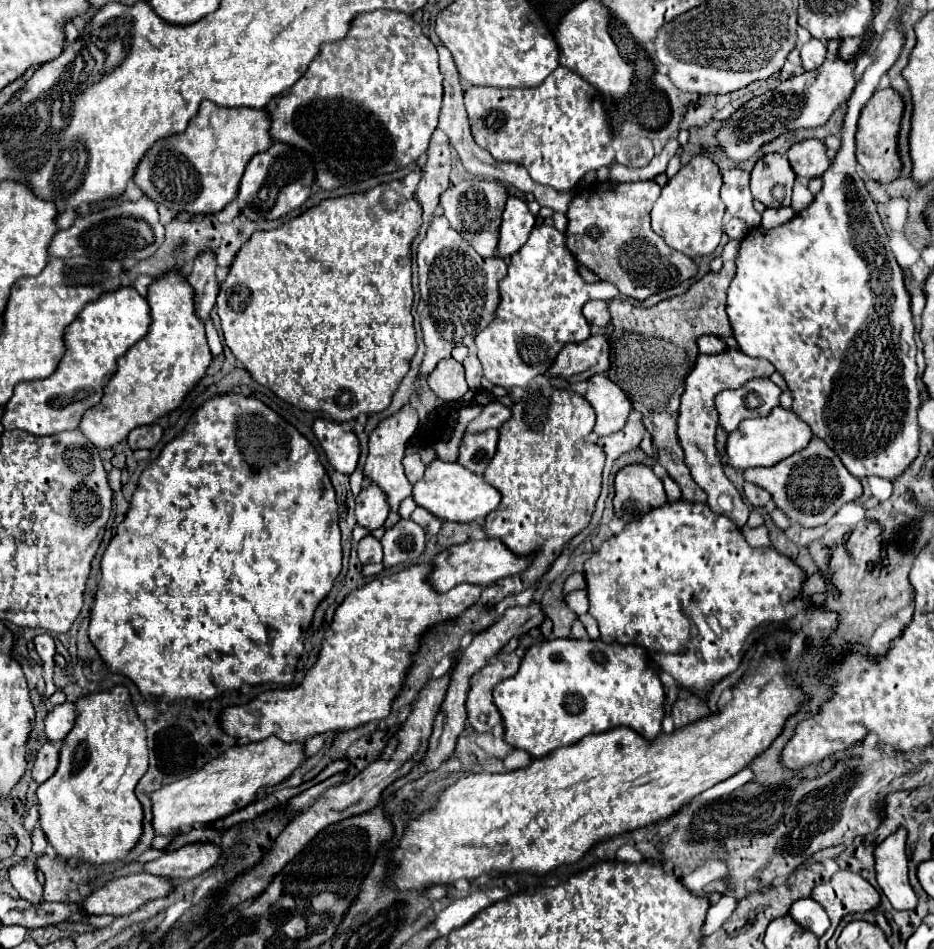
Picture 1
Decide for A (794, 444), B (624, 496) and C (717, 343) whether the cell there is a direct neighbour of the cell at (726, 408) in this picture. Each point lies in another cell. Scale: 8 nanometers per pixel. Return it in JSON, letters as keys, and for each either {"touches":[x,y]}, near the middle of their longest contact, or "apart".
{"A":{"touches":[753,417]},"B":"apart","C":"apart"}

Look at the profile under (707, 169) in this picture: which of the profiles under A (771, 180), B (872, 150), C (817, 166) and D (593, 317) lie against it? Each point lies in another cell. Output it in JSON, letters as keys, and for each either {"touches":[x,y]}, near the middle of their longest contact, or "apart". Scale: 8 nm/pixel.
{"A":"apart","B":"apart","C":"apart","D":"apart"}

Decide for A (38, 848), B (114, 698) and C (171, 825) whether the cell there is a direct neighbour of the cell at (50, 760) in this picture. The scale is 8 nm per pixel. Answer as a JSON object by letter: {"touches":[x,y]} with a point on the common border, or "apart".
{"A":"apart","B":{"touches":[57,766]},"C":"apart"}

